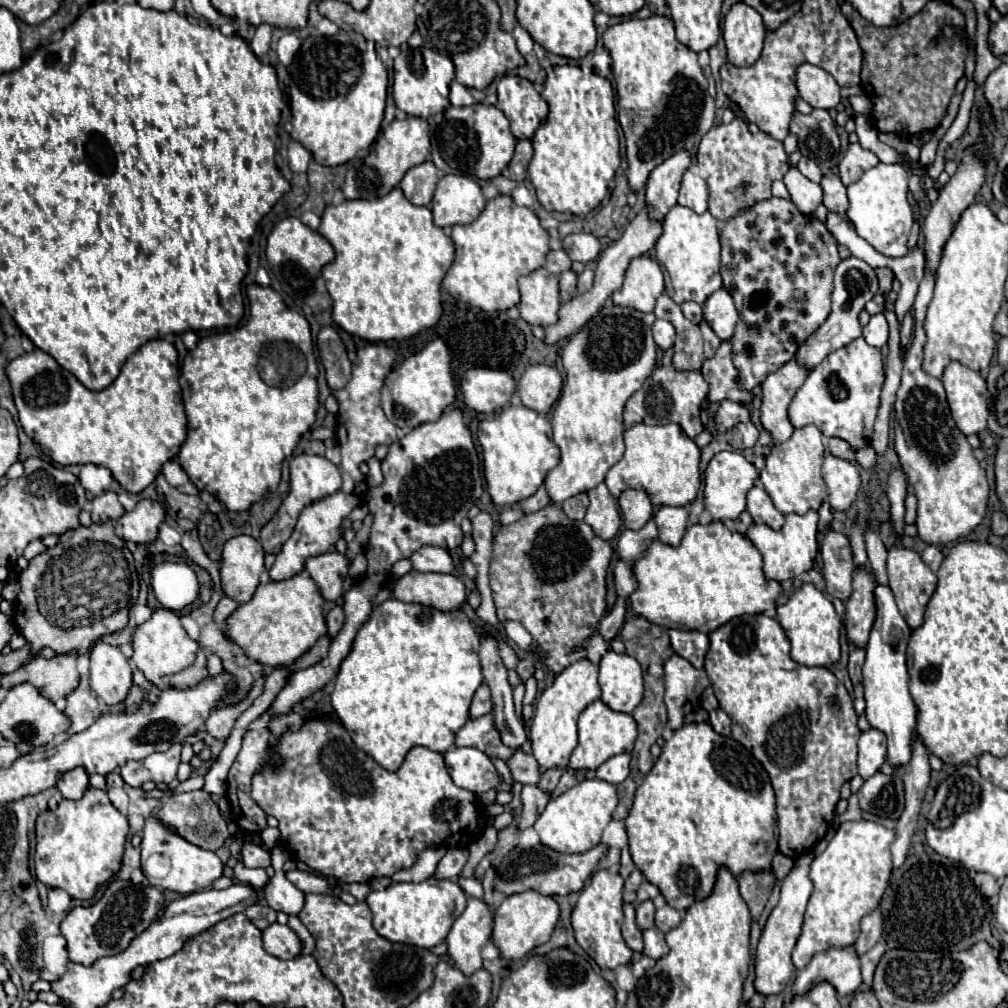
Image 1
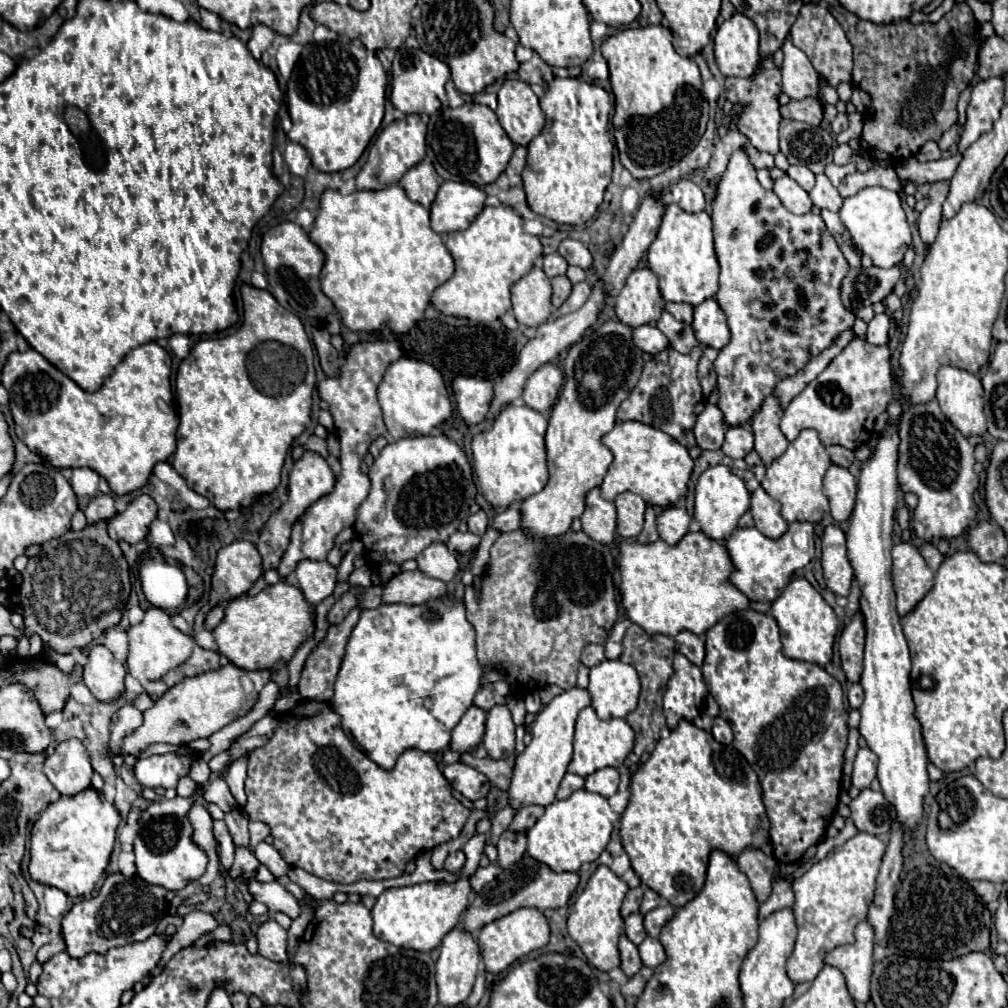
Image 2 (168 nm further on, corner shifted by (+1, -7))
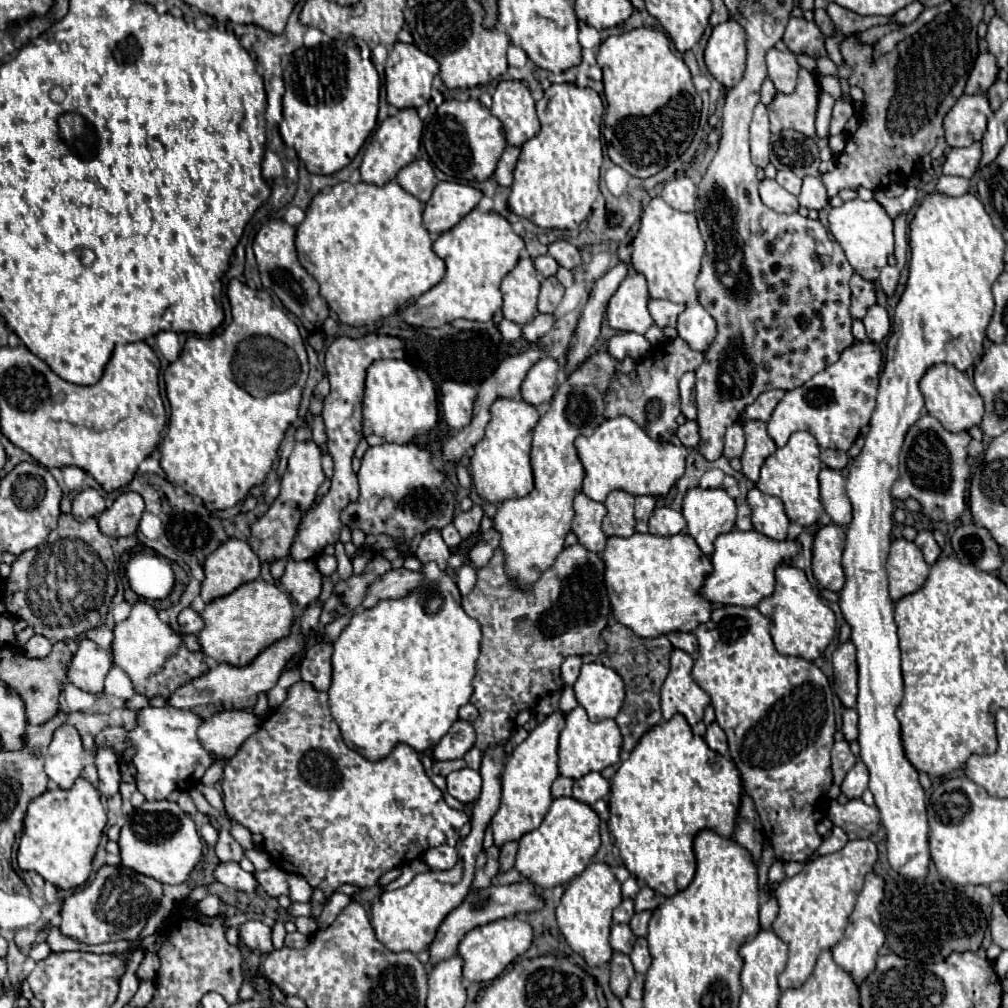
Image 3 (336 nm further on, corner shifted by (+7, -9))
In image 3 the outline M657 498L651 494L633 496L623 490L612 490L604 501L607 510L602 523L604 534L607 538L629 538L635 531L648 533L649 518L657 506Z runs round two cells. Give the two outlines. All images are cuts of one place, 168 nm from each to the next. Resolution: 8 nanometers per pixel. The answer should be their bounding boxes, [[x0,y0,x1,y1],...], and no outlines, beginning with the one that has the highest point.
[[602,490,636,538],[634,494,657,534]]

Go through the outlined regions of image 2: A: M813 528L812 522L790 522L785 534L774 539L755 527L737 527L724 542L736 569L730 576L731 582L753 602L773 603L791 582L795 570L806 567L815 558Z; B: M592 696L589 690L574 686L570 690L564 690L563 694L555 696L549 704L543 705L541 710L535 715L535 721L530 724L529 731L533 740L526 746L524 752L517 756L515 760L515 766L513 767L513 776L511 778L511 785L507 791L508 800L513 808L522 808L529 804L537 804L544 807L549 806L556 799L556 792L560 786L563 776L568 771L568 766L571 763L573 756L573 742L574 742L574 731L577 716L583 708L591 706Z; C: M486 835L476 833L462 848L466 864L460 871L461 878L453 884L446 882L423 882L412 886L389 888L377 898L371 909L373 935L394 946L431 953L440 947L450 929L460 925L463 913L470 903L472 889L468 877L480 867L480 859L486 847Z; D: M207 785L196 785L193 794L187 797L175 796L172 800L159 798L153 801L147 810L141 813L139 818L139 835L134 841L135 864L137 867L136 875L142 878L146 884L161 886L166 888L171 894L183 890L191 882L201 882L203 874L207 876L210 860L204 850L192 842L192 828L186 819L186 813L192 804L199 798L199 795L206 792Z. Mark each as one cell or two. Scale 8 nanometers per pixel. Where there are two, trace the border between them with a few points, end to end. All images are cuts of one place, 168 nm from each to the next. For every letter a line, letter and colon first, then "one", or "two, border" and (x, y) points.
A: one
B: one
C: one
D: one

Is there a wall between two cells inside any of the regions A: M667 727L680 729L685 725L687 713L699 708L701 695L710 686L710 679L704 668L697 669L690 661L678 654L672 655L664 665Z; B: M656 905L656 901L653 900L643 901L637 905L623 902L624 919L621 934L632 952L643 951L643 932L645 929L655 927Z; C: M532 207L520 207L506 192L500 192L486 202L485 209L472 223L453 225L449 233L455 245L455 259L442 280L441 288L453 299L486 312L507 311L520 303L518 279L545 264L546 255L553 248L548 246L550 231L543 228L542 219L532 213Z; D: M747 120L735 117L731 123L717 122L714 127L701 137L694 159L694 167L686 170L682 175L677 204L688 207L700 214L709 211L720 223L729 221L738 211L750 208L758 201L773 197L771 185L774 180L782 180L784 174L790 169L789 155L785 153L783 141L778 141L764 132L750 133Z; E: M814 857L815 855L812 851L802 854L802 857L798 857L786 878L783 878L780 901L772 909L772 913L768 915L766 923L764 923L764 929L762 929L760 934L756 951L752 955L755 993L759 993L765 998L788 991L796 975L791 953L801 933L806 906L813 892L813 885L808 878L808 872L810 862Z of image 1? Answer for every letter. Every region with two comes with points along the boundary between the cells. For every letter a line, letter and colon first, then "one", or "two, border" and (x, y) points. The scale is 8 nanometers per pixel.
A: one
B: two, border (636, 905), (634, 907), (635, 922), (642, 932)
C: one
D: two, border (694, 167), (694, 170), (707, 186), (707, 210)
E: one

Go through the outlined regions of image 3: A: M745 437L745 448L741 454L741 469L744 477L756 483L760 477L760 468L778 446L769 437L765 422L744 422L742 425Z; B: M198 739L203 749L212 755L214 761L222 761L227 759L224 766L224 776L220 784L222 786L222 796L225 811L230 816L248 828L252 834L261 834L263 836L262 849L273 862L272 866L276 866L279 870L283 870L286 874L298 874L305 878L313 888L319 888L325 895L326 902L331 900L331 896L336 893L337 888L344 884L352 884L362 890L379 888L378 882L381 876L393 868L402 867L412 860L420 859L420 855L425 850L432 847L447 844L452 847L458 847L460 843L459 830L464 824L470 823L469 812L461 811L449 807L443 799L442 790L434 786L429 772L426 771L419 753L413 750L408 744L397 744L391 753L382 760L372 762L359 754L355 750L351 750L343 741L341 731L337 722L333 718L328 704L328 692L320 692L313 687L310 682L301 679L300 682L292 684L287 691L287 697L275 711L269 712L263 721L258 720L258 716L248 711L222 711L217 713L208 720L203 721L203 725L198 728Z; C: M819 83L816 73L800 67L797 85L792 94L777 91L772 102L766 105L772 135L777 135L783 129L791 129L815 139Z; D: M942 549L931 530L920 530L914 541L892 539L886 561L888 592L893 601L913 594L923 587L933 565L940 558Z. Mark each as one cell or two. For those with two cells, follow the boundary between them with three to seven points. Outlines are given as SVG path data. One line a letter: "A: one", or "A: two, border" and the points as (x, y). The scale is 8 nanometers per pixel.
A: one
B: two, border (261, 722), (239, 746), (234, 756), (227, 759)
C: one
D: two, border (914, 541), (921, 551), (923, 559), (929, 565)

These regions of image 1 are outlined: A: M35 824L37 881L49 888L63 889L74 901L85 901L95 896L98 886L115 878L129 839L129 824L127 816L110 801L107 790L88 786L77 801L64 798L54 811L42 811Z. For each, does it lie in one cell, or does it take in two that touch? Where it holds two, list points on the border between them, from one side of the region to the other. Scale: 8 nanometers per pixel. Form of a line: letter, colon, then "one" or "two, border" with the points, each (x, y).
A: one

